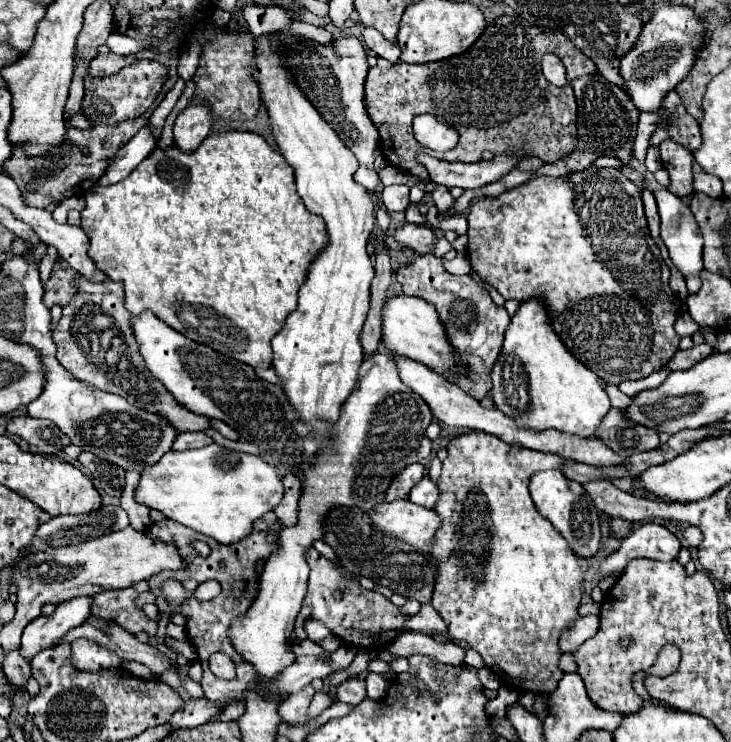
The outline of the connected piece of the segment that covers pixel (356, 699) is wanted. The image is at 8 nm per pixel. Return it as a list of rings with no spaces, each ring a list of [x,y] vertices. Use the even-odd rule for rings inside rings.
[[[352,678],[346,680],[344,684],[340,684],[336,688],[336,700],[344,702],[344,704],[360,704],[366,698],[366,682],[362,678]]]

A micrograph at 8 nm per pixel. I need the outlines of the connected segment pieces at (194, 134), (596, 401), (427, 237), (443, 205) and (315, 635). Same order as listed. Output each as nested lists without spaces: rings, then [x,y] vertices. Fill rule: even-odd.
[[[186,106],[174,122],[174,146],[182,152],[194,152],[210,132],[210,114],[206,106]]]
[[[530,298],[520,304],[516,314],[512,316],[512,322],[506,328],[504,334],[504,344],[502,352],[492,368],[492,400],[498,410],[502,410],[506,416],[512,416],[520,426],[524,428],[534,428],[534,430],[546,430],[546,428],[556,428],[560,432],[576,434],[582,438],[592,438],[596,432],[596,426],[602,422],[602,416],[610,410],[610,400],[604,388],[600,386],[598,376],[580,364],[570,350],[564,346],[560,336],[554,332],[548,312],[542,300]]]
[[[406,224],[396,230],[394,238],[402,244],[412,248],[418,254],[434,254],[436,246],[436,232],[426,224]]]
[[[438,186],[438,188],[432,192],[432,200],[434,200],[438,212],[446,212],[446,210],[452,208],[454,202],[456,202],[456,198],[450,194],[450,190],[448,190],[448,188],[442,188],[442,186]]]
[[[306,618],[304,620],[304,632],[308,634],[308,638],[312,642],[318,642],[318,640],[322,640],[322,638],[326,638],[330,634],[330,630],[316,618]]]

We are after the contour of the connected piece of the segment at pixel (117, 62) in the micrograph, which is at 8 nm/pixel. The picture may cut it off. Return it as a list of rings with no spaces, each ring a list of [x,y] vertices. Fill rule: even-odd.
[[[112,52],[105,55],[100,54],[90,62],[90,74],[92,76],[110,76],[110,74],[120,72],[124,66],[128,66],[132,62],[134,62],[134,58],[114,56]]]

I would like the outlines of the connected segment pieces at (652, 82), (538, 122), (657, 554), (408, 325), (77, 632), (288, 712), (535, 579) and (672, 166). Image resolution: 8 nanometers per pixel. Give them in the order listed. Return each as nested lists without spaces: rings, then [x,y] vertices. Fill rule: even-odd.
[[[686,6],[658,8],[650,22],[644,24],[636,48],[622,58],[620,72],[628,86],[628,94],[640,112],[658,112],[666,92],[674,90],[694,66],[694,56],[704,40],[704,24],[692,14],[692,8]]]
[[[520,16],[496,18],[492,24],[488,24],[484,34],[476,40],[476,44],[470,50],[466,50],[460,56],[446,58],[434,64],[412,64],[410,66],[404,62],[388,62],[388,60],[378,58],[378,66],[370,68],[368,78],[366,78],[366,106],[368,106],[368,114],[372,122],[376,124],[380,132],[380,138],[386,150],[384,152],[386,160],[396,168],[406,170],[412,176],[428,180],[428,172],[424,166],[418,164],[416,154],[430,154],[430,156],[450,160],[450,162],[480,162],[484,150],[490,150],[492,154],[506,154],[506,152],[510,154],[510,148],[528,152],[528,154],[518,154],[518,156],[536,156],[542,162],[556,162],[556,156],[572,154],[578,142],[576,98],[570,86],[558,88],[544,78],[542,68],[540,68],[544,54],[554,54],[562,60],[562,64],[566,66],[568,80],[584,76],[584,74],[596,74],[596,64],[590,58],[586,58],[582,50],[574,48],[574,44],[566,36],[562,36],[560,30],[540,30],[528,24],[526,20],[522,20]],[[426,112],[434,114],[440,122],[446,122],[458,130],[460,142],[456,148],[440,154],[440,152],[432,152],[420,146],[414,140],[412,118],[416,114],[426,114]]]
[[[646,522],[638,526],[628,538],[624,538],[620,550],[616,550],[606,560],[602,560],[600,568],[606,574],[616,576],[620,570],[626,568],[626,564],[632,558],[670,562],[670,560],[676,560],[678,552],[680,552],[680,542],[666,526],[656,522]]]
[[[396,296],[384,304],[384,314],[382,314],[382,342],[392,354],[406,356],[412,360],[422,362],[430,370],[444,374],[444,372],[458,372],[460,362],[458,362],[458,352],[450,344],[444,324],[432,304],[420,298],[412,296]]]
[[[90,616],[84,624],[80,624],[78,628],[72,628],[64,636],[66,642],[72,642],[74,638],[92,640],[92,642],[96,642],[96,644],[112,650],[114,654],[118,654],[120,660],[136,660],[136,662],[142,662],[142,664],[146,664],[158,676],[164,670],[178,670],[178,668],[174,668],[168,662],[168,658],[162,652],[158,652],[150,644],[138,642],[134,638],[134,634],[126,632],[114,620],[104,620],[104,618]]]
[[[306,686],[306,688],[302,688],[300,692],[290,694],[290,696],[282,702],[282,706],[280,706],[280,710],[278,710],[280,716],[282,716],[282,720],[284,720],[286,724],[288,724],[288,722],[298,722],[298,724],[308,722],[306,708],[310,706],[312,696],[314,696],[312,686]]]
[[[480,430],[464,432],[460,436],[452,438],[450,444],[448,444],[448,458],[442,462],[442,474],[438,478],[440,498],[438,498],[436,508],[434,508],[440,514],[440,518],[442,518],[442,528],[436,534],[434,552],[432,552],[432,556],[438,560],[438,564],[436,564],[438,566],[438,578],[436,578],[436,586],[434,586],[432,606],[436,608],[436,612],[446,622],[448,632],[456,640],[464,640],[464,642],[470,644],[470,648],[480,652],[480,656],[486,662],[486,666],[502,682],[506,682],[506,684],[514,682],[514,686],[518,686],[522,690],[536,692],[536,694],[550,694],[558,686],[558,680],[564,676],[564,672],[558,668],[558,660],[560,660],[558,638],[560,638],[562,630],[566,626],[570,626],[574,622],[574,618],[578,616],[578,606],[580,606],[580,596],[582,596],[582,570],[580,570],[578,558],[574,556],[574,552],[570,552],[570,548],[568,548],[566,540],[560,536],[560,532],[556,532],[556,528],[534,508],[534,502],[532,502],[532,498],[528,494],[530,478],[536,472],[548,470],[548,468],[558,468],[564,462],[566,462],[566,458],[560,458],[560,456],[554,456],[554,454],[536,452],[536,450],[524,448],[520,444],[508,444],[508,442],[498,440],[496,436],[490,436],[490,434],[480,432]]]
[[[664,140],[660,144],[660,156],[664,168],[672,178],[670,192],[674,192],[680,198],[692,194],[692,162],[694,162],[692,152],[672,140]]]

